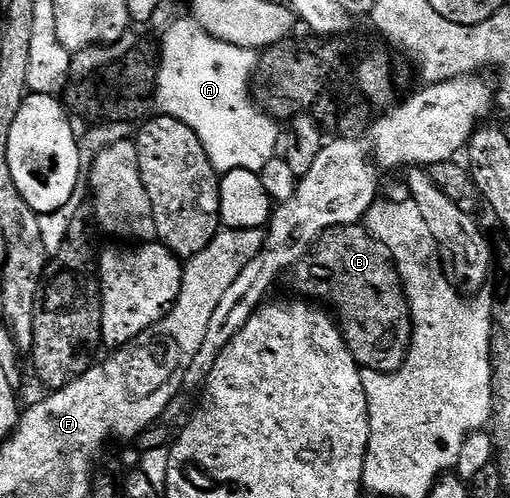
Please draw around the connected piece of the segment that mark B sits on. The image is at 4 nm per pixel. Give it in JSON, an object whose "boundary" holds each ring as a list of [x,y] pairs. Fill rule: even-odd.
{"boundary":[[[352,225],[350,227],[334,227],[324,231],[310,247],[306,248],[303,256],[298,259],[290,271],[286,272],[285,283],[296,291],[296,296],[311,301],[320,295],[335,306],[334,314],[343,339],[363,369],[386,369],[399,371],[407,360],[407,348],[411,346],[411,307],[403,294],[403,282],[399,279],[399,271],[391,259],[389,249],[380,239],[376,239],[366,226]]]}

